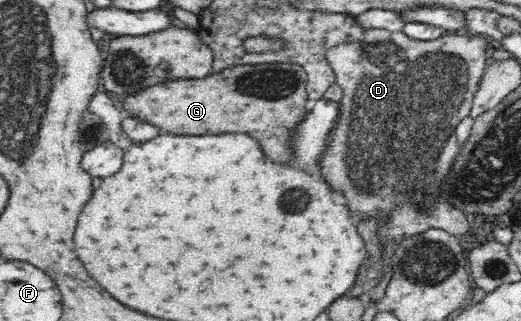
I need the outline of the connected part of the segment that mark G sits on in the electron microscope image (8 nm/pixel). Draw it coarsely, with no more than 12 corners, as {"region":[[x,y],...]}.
{"region":[[291,63],[231,66],[125,98],[171,134],[245,132],[275,162],[308,112]]}

